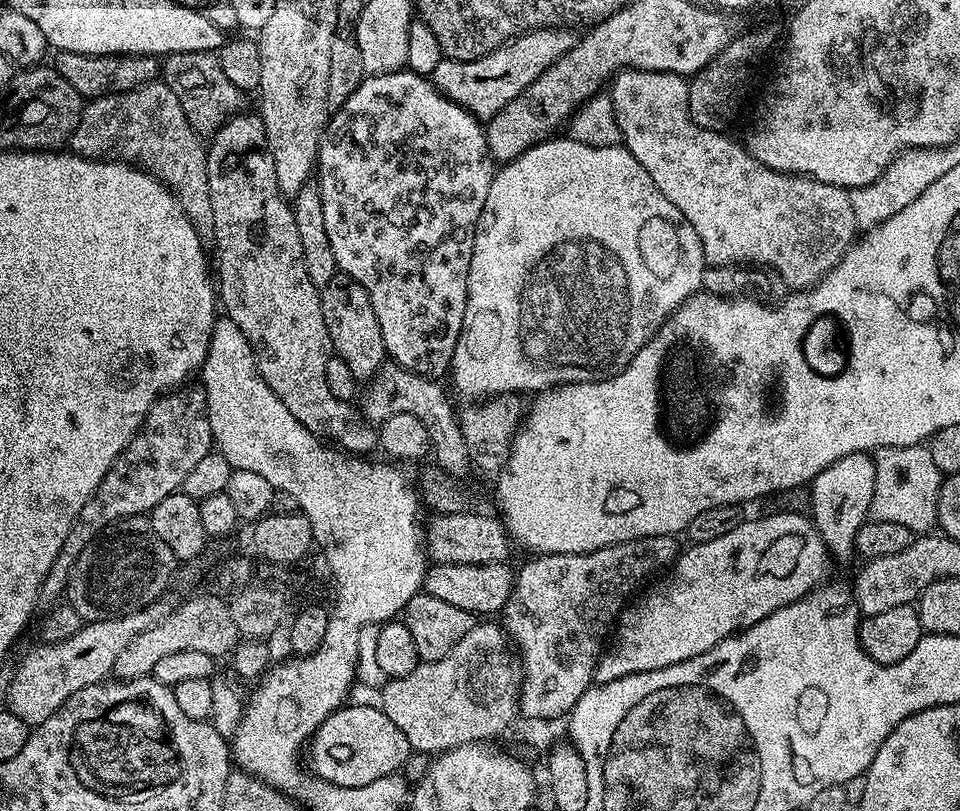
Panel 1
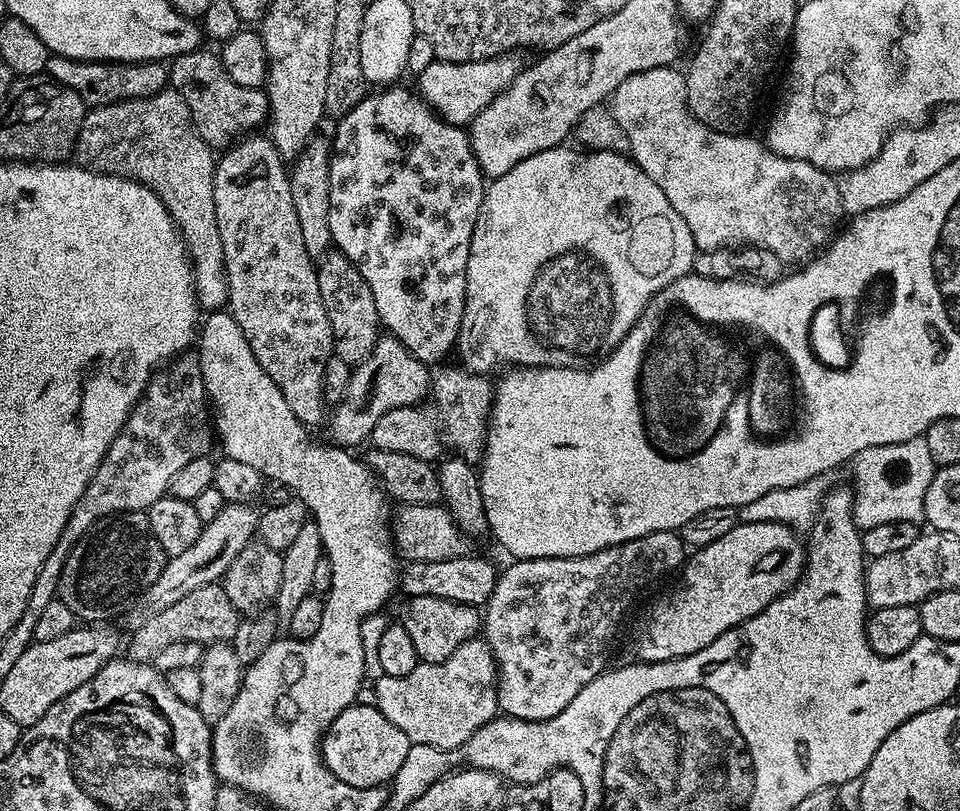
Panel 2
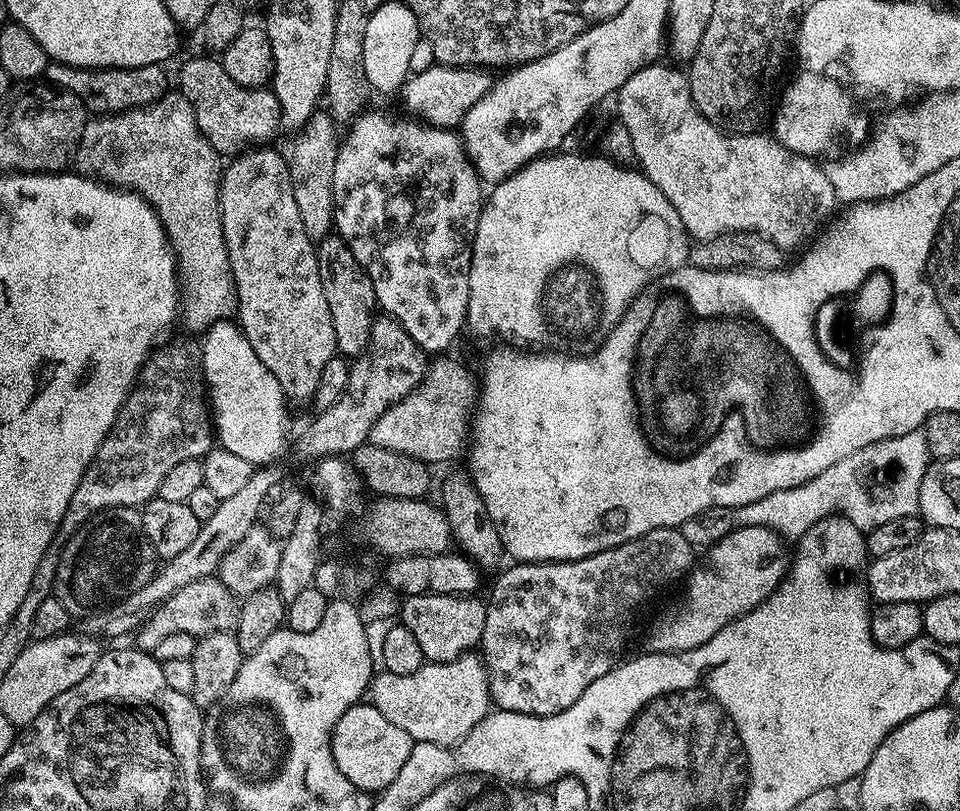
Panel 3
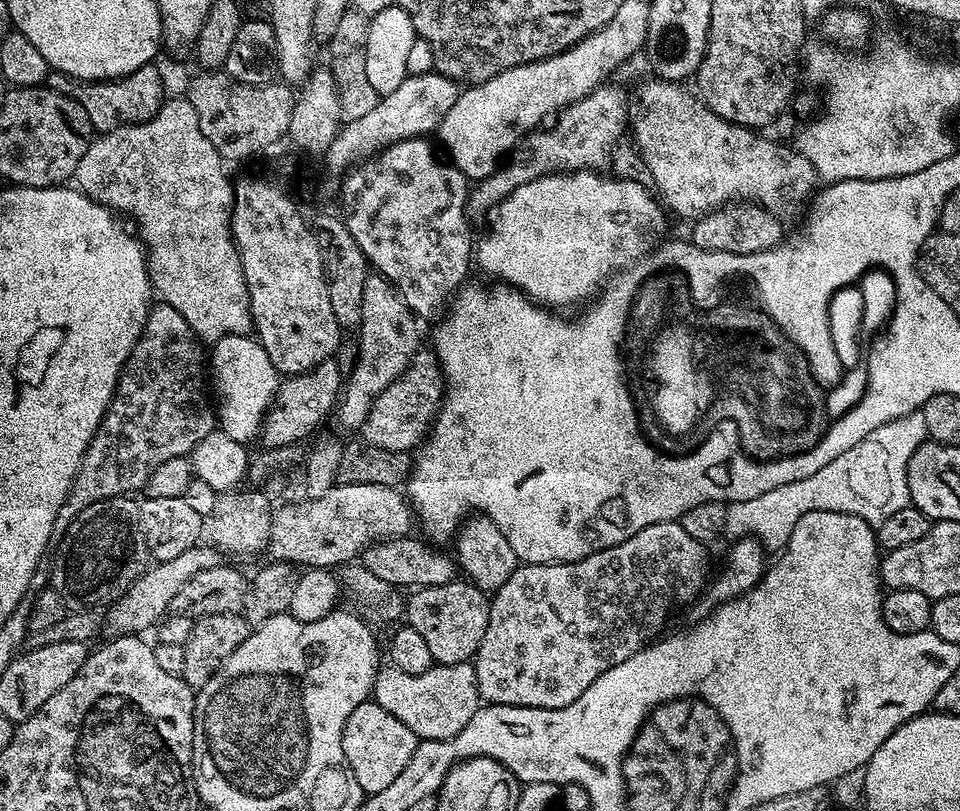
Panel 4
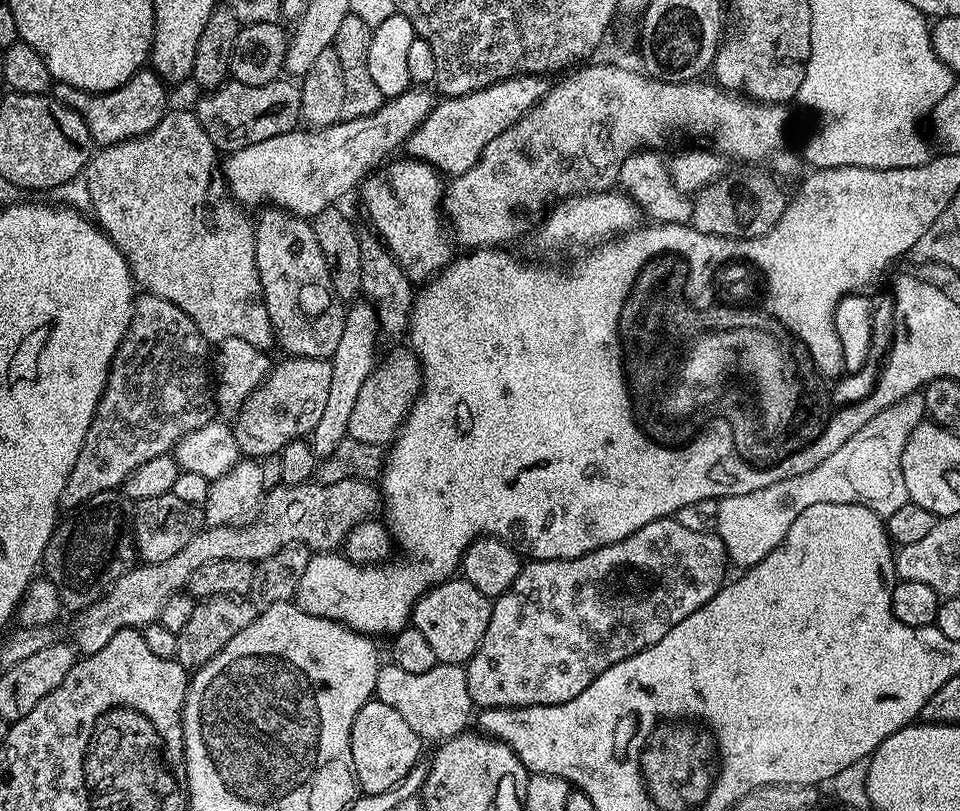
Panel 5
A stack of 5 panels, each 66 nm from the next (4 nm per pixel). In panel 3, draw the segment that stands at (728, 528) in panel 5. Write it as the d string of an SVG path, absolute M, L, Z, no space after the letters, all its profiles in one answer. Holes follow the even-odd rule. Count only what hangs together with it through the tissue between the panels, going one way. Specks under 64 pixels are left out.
M923 431L887 436L870 446L862 446L862 450L854 450L854 454L846 454L842 462L834 462L830 470L822 470L818 478L810 478L802 486L774 490L774 494L742 506L738 509L738 520L741 525L769 528L791 542L799 541L818 521L837 514L861 530L871 530L882 526L882 522L920 512L920 486L929 463L928 438Z

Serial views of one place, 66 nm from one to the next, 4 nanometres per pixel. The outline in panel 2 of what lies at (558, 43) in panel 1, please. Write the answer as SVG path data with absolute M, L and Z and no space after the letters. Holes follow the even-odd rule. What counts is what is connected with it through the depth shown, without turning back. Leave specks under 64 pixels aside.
M519 55L495 56L493 60L479 60L478 62L446 62L435 59L426 70L418 73L420 88L418 95L437 116L451 124L461 126L471 125L475 117L502 90L514 82L514 78L522 71Z

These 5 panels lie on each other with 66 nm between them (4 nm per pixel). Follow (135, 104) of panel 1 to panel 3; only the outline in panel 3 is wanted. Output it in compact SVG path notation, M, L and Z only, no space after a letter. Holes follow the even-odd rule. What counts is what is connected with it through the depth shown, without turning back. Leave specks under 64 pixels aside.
M169 90L161 100L146 108L133 108L115 116L89 119L76 151L74 168L77 173L95 178L101 184L137 192L156 212L175 261L178 312L181 317L184 315L184 324L190 331L203 334L219 320L232 320L236 316L236 287L220 213L222 157L200 132L194 118L194 106L190 106L180 91Z

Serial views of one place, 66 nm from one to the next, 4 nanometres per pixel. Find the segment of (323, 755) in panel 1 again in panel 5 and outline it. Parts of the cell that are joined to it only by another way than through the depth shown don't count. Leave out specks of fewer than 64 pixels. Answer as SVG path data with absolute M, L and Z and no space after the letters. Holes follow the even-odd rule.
M375 698L366 702L354 718L352 727L352 761L356 771L356 782L359 791L364 794L382 794L390 790L421 759L420 744L422 737L386 702Z

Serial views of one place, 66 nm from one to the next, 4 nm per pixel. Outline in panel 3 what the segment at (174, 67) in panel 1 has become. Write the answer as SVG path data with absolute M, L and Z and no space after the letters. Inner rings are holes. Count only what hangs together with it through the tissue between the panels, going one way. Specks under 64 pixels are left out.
M208 54L203 55L196 56L181 66L178 91L188 99L190 106L194 106L194 118L198 122L200 132L210 142L213 150L220 153L221 157L232 158L253 146L260 146L271 141L268 139L282 128L280 103L272 93L271 87L244 88L238 82L234 82L234 78L230 78L230 74L226 74L223 63L219 59Z

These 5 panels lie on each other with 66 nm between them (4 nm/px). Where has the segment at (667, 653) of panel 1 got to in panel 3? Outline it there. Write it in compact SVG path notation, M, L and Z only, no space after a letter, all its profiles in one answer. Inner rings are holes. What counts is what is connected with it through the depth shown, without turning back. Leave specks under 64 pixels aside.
M762 526L733 527L726 538L707 549L704 565L693 567L687 577L688 589L677 608L656 620L648 640L654 652L685 652L714 638L722 626L737 620L758 605L780 585L786 575L786 556L780 553L781 537Z

